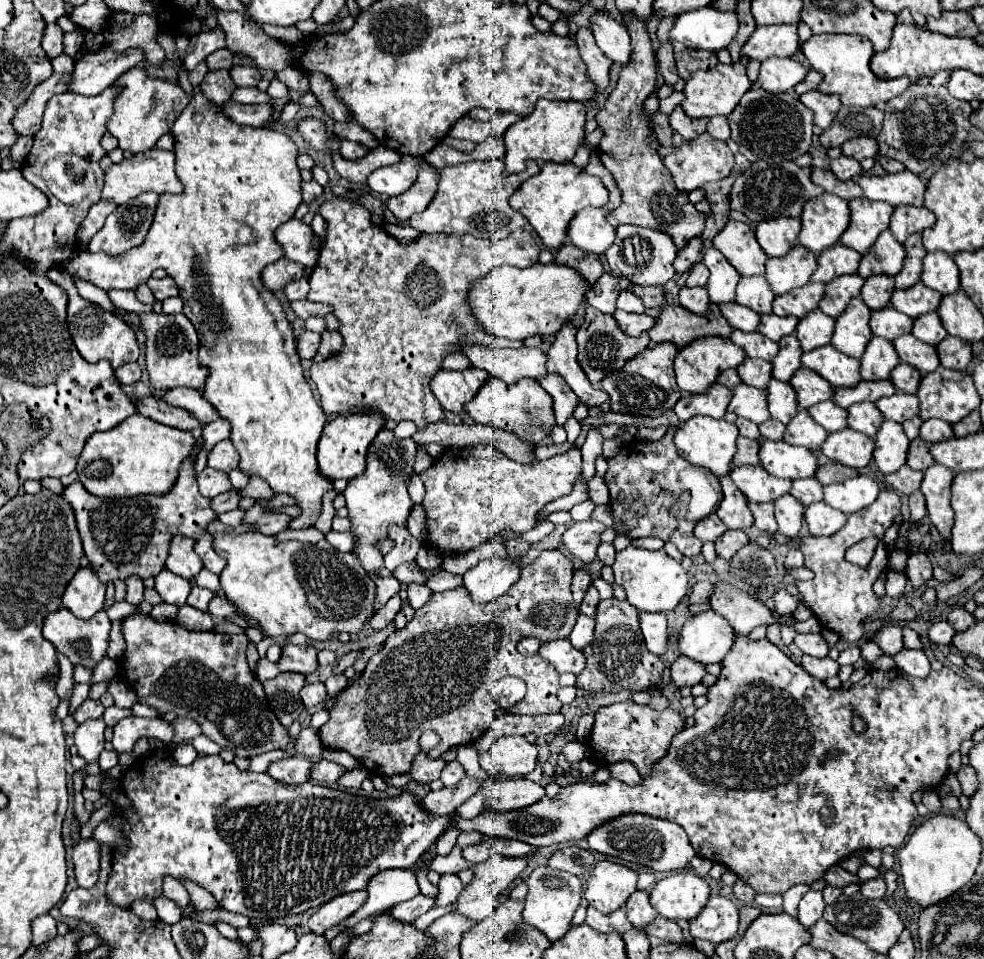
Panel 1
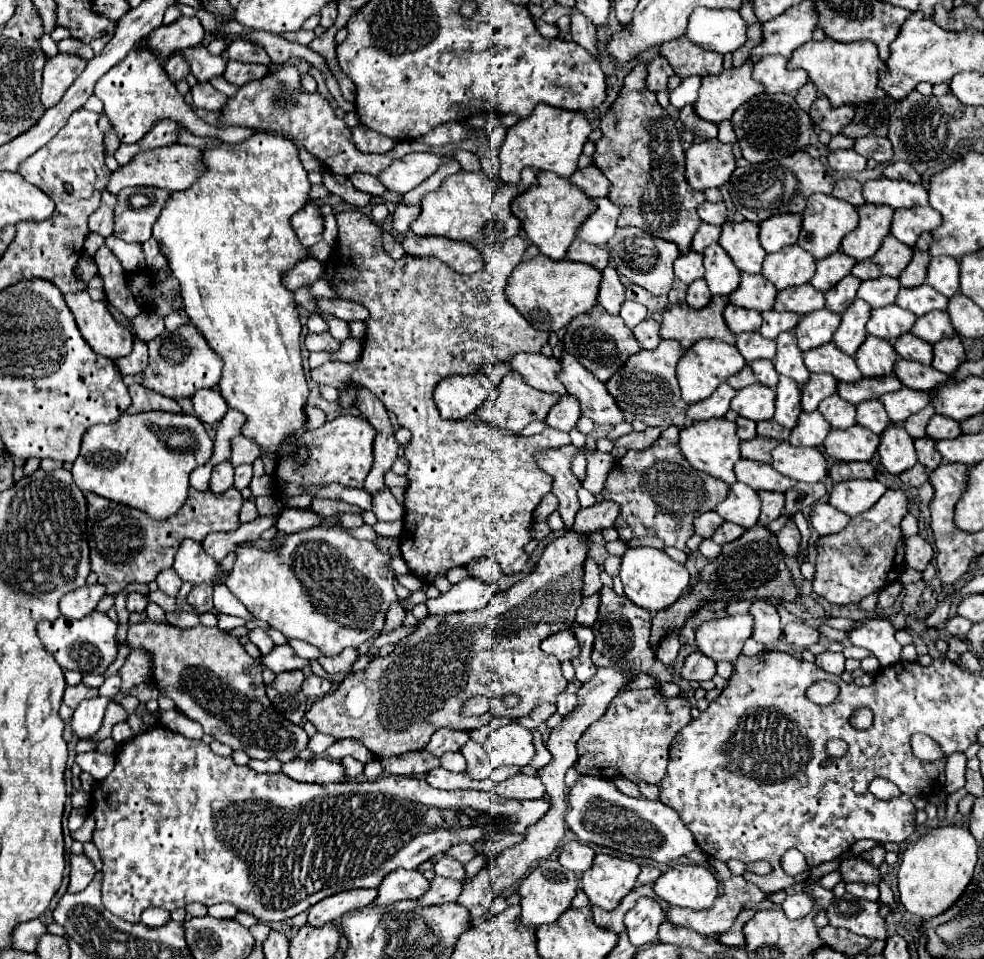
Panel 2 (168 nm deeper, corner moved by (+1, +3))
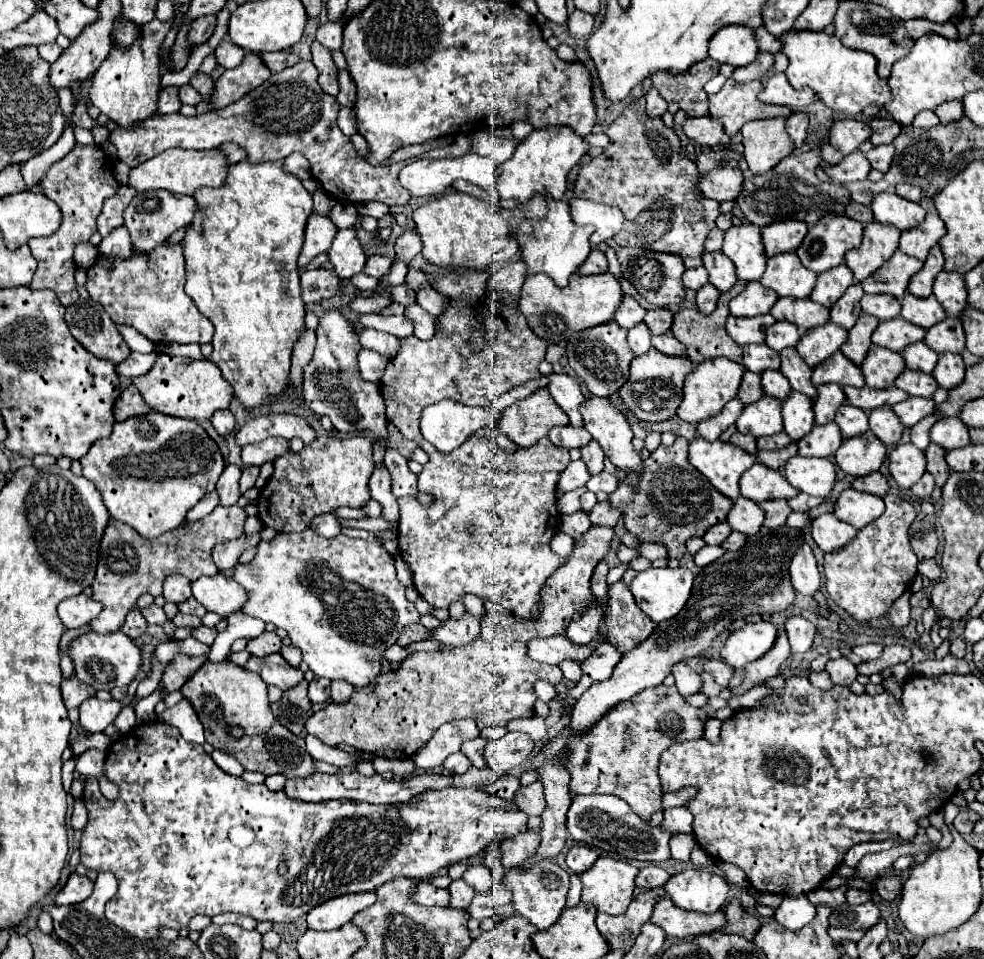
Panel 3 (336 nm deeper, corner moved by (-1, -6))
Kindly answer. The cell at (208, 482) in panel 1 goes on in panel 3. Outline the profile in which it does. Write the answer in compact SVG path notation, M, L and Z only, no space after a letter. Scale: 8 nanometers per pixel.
M228 464L222 472L222 476L216 482L216 492L220 494L220 504L222 506L232 506L238 502L240 492L238 492L238 480L240 480L242 470L238 466Z

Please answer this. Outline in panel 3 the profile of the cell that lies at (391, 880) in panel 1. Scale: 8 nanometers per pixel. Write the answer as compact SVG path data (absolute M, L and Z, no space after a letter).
M428 880L418 882L414 892L410 894L412 902L420 906L448 906L448 890L440 890L432 886Z

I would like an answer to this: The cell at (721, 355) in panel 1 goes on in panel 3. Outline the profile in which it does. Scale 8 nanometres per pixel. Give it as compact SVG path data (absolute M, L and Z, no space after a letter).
M724 356L700 362L692 370L692 374L688 374L688 378L684 380L684 400L678 408L678 416L684 422L696 424L700 420L706 420L714 414L718 414L724 408L724 404L736 396L736 392L740 388L740 382L742 382L742 376L744 376L744 366L732 362Z

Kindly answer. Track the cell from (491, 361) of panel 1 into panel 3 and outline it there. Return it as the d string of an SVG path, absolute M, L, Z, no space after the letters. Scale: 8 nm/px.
M548 374L548 392L554 398L554 402L568 414L572 426L582 424L582 416L578 412L578 406L584 402L584 394L580 390L580 382L572 378L570 374Z

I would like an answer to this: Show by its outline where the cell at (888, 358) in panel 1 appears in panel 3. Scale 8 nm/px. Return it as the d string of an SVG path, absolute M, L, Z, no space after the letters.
M872 346L860 368L870 388L888 388L894 384L894 380L898 378L898 374L902 374L906 366L898 352Z

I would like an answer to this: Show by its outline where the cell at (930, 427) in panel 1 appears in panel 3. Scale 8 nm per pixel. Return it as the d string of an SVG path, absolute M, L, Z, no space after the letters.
M940 418L930 430L930 442L942 446L946 452L968 446L968 428L958 418Z

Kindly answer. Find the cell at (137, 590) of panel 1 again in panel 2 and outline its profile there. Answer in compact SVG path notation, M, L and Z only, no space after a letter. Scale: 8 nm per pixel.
M130 593L130 595L128 595L128 605L126 605L126 609L128 609L130 613L134 613L134 611L144 611L146 605L148 605L148 599L146 599L144 595L140 595L140 593Z

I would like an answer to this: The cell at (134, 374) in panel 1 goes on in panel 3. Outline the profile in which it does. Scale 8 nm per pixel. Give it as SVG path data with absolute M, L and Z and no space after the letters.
M132 352L120 366L116 366L116 372L124 378L138 378L138 376L148 374L154 362L156 362L156 352L150 352L150 354Z

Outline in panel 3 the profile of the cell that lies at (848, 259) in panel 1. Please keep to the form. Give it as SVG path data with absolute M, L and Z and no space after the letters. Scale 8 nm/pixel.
M840 264L816 278L816 286L810 294L810 300L830 308L850 284L854 284L854 274L852 270L848 270L846 264Z

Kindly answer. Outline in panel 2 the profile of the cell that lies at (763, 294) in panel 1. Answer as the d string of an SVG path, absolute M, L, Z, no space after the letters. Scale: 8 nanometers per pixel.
M742 273L738 289L730 293L730 303L744 307L744 309L756 309L756 311L768 311L774 305L778 289L770 285L760 273L758 275L748 275Z

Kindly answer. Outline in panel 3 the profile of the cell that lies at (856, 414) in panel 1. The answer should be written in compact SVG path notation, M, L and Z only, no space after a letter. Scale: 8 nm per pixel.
M880 406L868 414L870 418L870 430L886 444L886 446L896 446L902 438L904 426L900 426L900 420L892 412L890 406Z

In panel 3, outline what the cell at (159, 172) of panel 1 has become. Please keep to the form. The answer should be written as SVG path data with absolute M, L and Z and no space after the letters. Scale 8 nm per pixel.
M218 148L212 150L164 150L162 154L142 162L140 166L130 170L126 186L134 188L136 192L146 190L168 190L172 194L192 194L196 188L212 186L218 188L226 178L226 160Z

